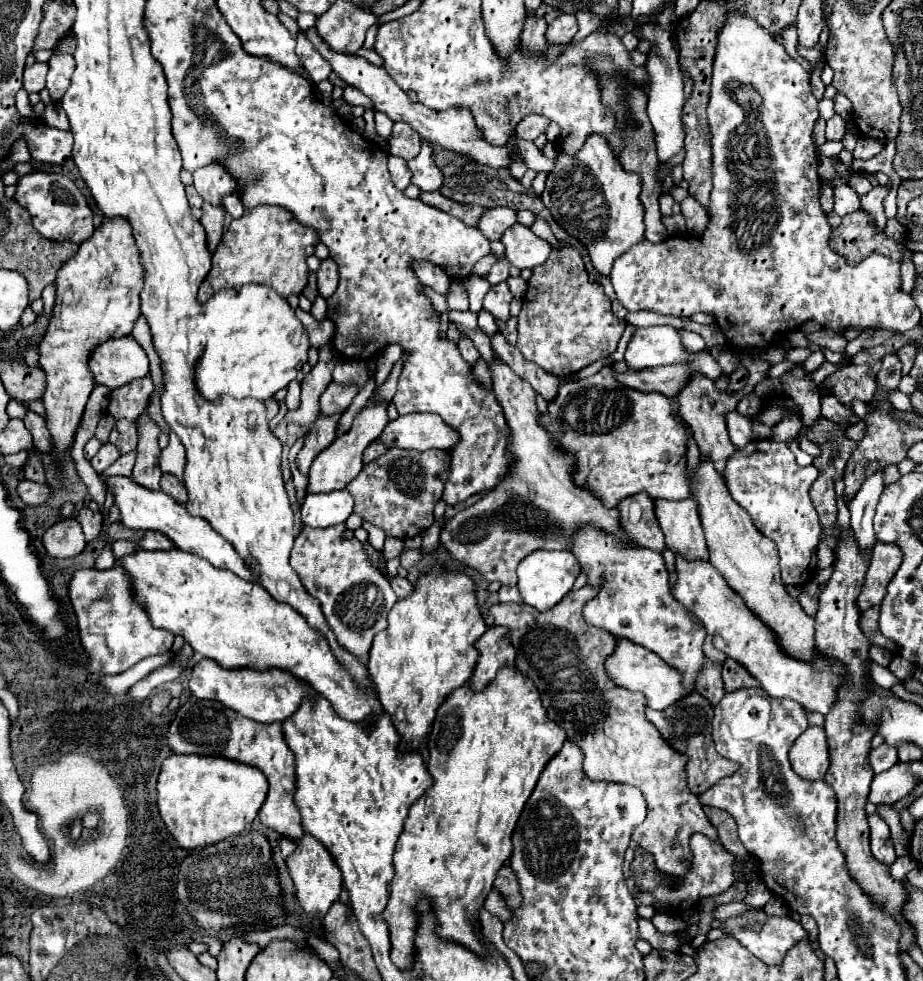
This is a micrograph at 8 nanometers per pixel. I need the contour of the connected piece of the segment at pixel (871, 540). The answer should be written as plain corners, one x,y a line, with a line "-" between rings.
875,472
863,482
861,490
855,494
855,498
849,504
851,528
855,534
857,548
859,552
863,552
863,556
867,556
867,552
871,552
877,542
875,530
873,530
873,516
883,488
885,488
883,472

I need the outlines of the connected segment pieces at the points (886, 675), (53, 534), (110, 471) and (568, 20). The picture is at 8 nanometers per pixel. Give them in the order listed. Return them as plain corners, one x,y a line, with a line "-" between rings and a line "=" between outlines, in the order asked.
871,662
871,674
877,676
877,678
873,678
873,680
875,680
881,688
887,688
887,690
891,690
895,684
903,684
903,680
899,680
897,676
893,676
893,674
889,672
889,668
883,668
883,666
875,664
875,662
=
65,518
45,532
43,544
51,558
73,558
83,552
87,542
81,524
75,518
=
131,450
129,454
123,454
115,464
111,464
111,468
107,468
105,472
99,474
99,478
109,478
109,476
131,476
133,472
133,464
137,458
137,450
=
559,14
547,28
547,44
569,44
577,32
577,20
573,14

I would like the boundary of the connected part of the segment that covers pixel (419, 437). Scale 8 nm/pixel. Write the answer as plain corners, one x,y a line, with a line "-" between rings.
407,414
389,422
381,434
381,442
391,448
413,450
451,450
459,442
459,432
445,424
437,414

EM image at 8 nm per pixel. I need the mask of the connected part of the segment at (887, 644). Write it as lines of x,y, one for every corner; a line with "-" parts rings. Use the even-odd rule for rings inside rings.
873,606
873,608
865,610
865,612
861,614
861,622
859,622
863,634
871,640
873,646
881,646
881,648
887,648
889,652
895,652
895,644
893,644
891,640
883,638
883,634
879,632
877,620
879,620
879,606

